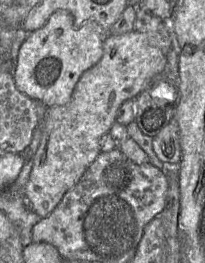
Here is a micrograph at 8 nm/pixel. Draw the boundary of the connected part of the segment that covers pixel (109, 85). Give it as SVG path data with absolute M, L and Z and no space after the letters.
M132 30L120 35L108 35L103 41L103 56L87 69L76 83L70 101L65 105L47 107L45 127L38 150L34 156L33 167L25 187L25 197L29 207L41 218L49 216L60 203L63 196L81 179L86 170L98 157L100 141L115 123L120 106L128 99L135 98L163 77L167 64L165 54L153 45L148 36Z

